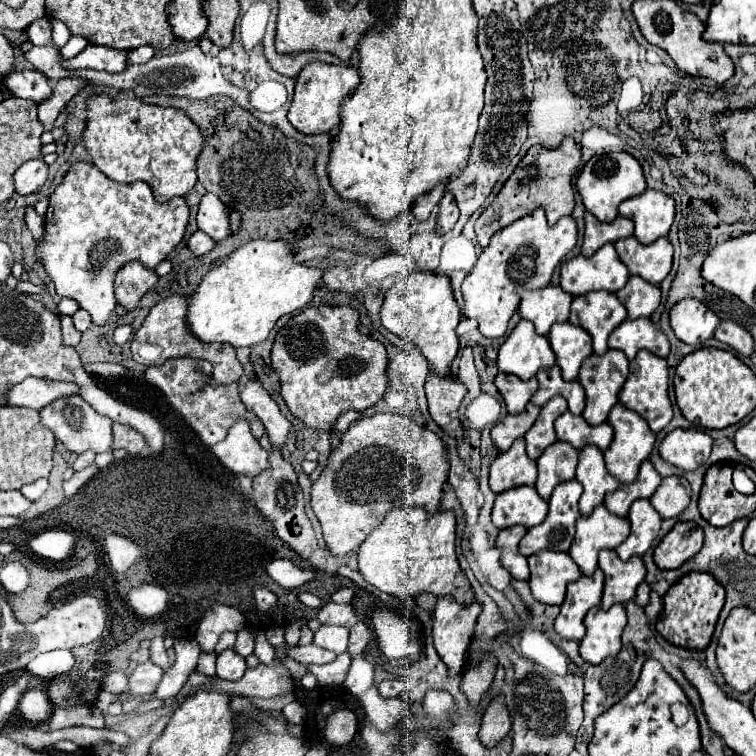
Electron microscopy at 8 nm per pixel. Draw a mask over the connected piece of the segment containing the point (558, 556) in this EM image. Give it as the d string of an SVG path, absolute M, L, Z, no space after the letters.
M542 549L528 557L530 563L530 589L532 595L548 605L562 605L566 585L576 581L582 573L572 557L564 551Z

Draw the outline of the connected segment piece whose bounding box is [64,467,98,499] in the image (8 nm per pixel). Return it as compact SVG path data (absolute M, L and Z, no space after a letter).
M88 467L88 469L82 469L78 473L74 473L68 481L64 481L64 493L66 497L70 499L82 485L86 485L86 481L90 481L94 475L98 473L98 467Z

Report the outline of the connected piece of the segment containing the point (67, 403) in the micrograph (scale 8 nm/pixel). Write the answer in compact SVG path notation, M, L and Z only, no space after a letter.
M64 397L54 403L50 403L42 413L42 423L50 427L54 437L70 451L70 453L84 453L84 451L94 451L94 453L104 453L110 451L112 447L112 419L96 413L82 397Z

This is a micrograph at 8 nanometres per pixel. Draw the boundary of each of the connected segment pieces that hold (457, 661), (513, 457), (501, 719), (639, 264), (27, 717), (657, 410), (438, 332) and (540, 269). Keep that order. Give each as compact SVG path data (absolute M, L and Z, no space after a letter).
M442 597L436 603L432 615L432 637L436 653L448 669L448 677L456 677L464 669L466 653L480 611L482 607L478 601L474 601L470 607L462 607L452 597Z
M518 439L508 451L502 451L490 465L490 489L502 493L520 485L534 485L536 461L526 455L526 441Z
M496 695L494 701L488 703L486 711L482 713L482 721L480 721L480 743L490 747L496 747L500 743L500 739L504 739L510 733L512 721L510 721L510 711L506 707L504 695Z
M630 235L618 239L616 251L632 275L640 275L654 285L660 285L662 279L670 273L672 243L668 241L668 237L660 237L644 245L634 235Z
M30 687L28 691L24 691L20 703L18 703L20 715L24 717L24 721L36 725L36 723L46 723L52 717L52 703L50 697L46 693L46 689L42 687Z
M642 349L638 351L638 355L630 361L630 373L628 373L628 379L626 383L622 385L620 393L618 393L618 399L622 405L626 405L628 409L640 413L650 429L654 433L658 433L660 429L664 429L670 419L672 419L672 405L670 405L670 399L668 399L668 367L666 367L666 359Z
M422 271L408 273L386 291L380 319L390 333L416 345L438 377L446 377L446 371L458 353L456 325L460 323L460 309L454 301L450 279L446 275L430 275Z
M542 207L494 233L490 245L482 251L474 269L462 283L464 317L476 319L478 329L484 337L502 337L506 333L510 317L518 309L520 291L546 287L556 265L566 257L568 251L572 251L576 241L578 229L574 219L562 217L550 225Z

